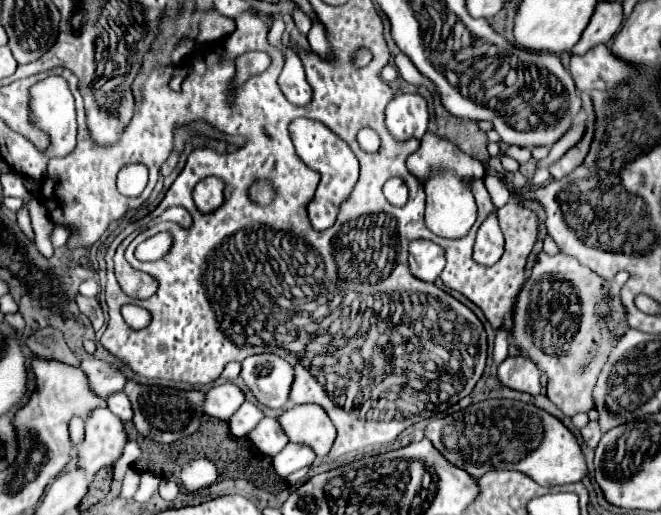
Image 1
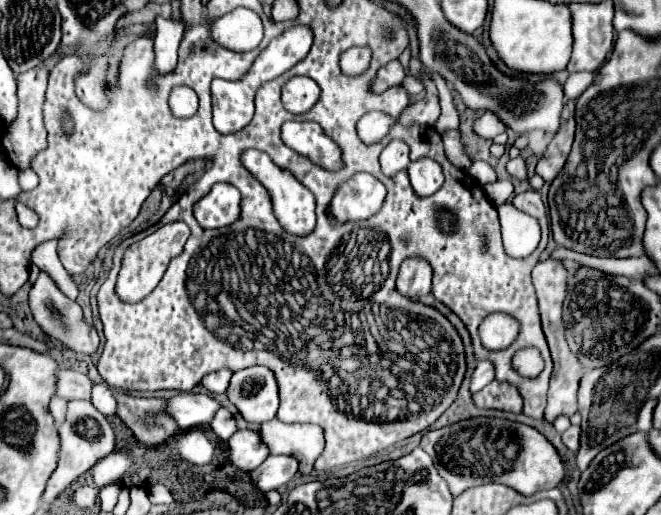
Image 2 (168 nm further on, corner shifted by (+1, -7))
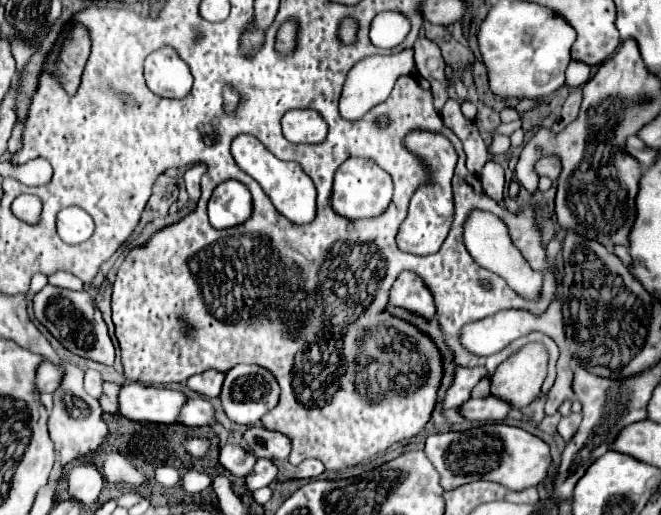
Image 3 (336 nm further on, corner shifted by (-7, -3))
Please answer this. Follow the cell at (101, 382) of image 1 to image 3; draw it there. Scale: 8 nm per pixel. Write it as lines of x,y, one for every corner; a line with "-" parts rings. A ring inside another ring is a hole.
47,362
39,364
37,366
37,372
35,372
35,382
33,382
35,384
35,390
39,394
53,392
59,386
59,376
63,376
63,374
53,364
47,364

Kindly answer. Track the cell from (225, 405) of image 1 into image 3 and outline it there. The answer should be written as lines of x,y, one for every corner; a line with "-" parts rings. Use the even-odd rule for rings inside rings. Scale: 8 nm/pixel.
125,382
119,390
117,414
135,422
175,422
187,396
169,388
143,386
141,382

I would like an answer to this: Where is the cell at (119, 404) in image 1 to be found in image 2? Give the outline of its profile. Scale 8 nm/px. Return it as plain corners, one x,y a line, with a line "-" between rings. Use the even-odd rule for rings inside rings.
95,384
93,386
93,394
91,394
91,402
95,404
95,408
99,412
103,412
105,416
115,416
117,412
117,400
113,396
113,390
107,384

